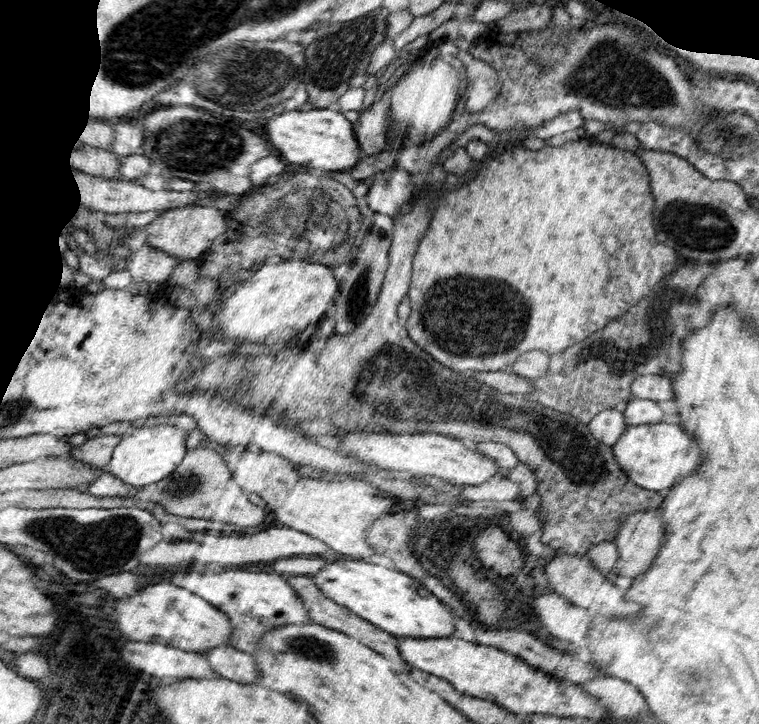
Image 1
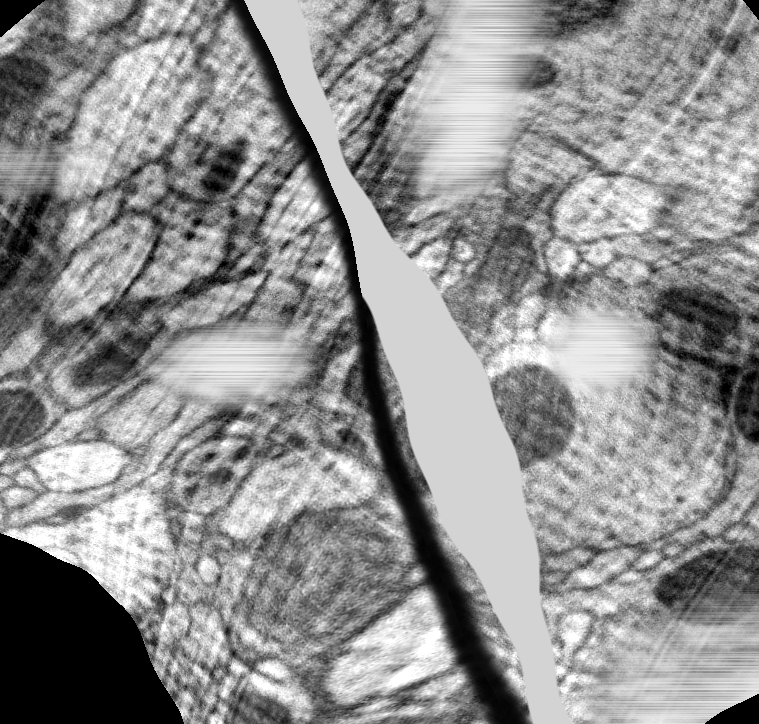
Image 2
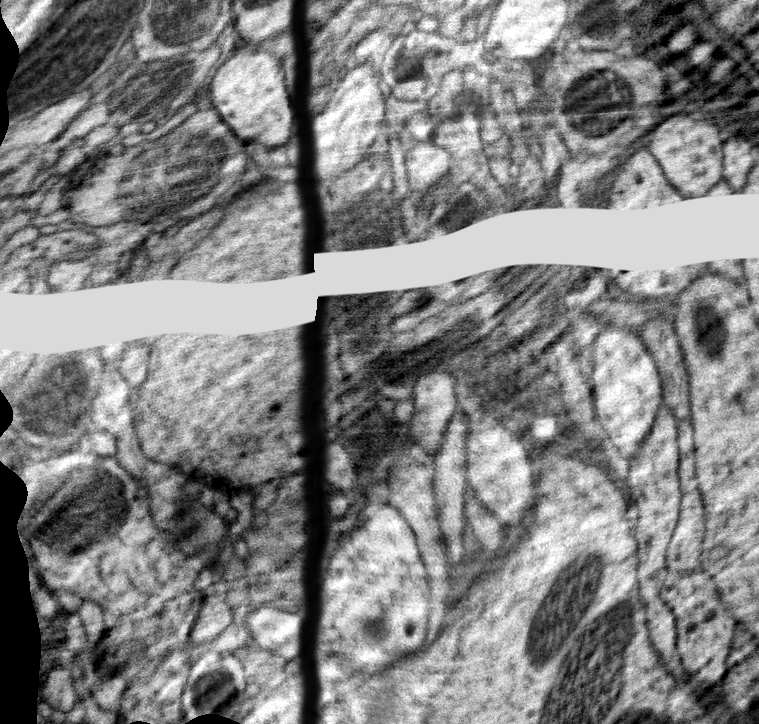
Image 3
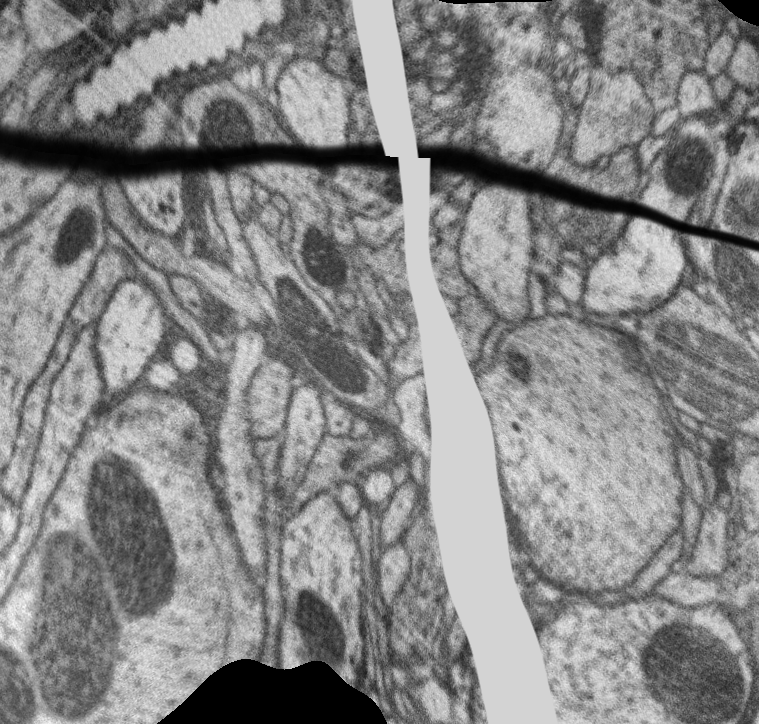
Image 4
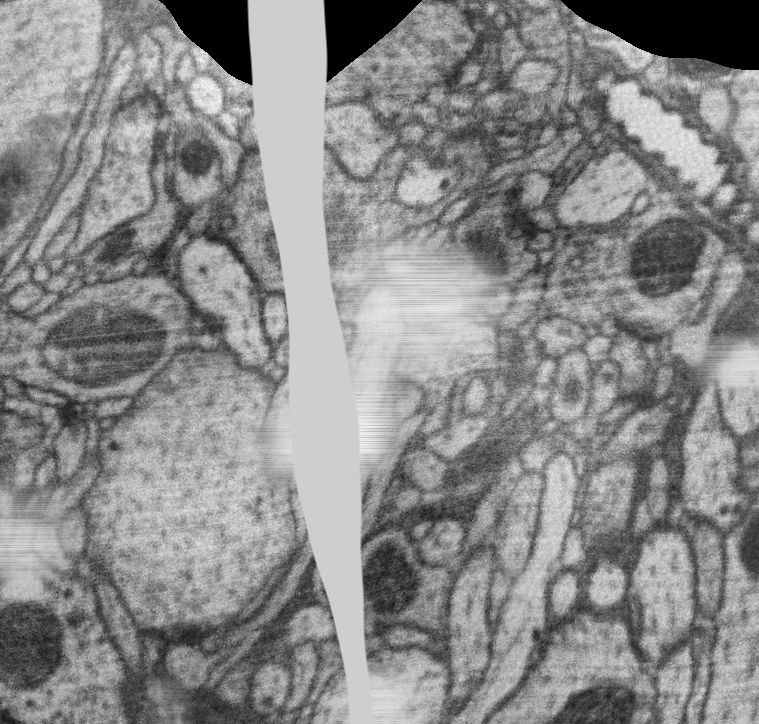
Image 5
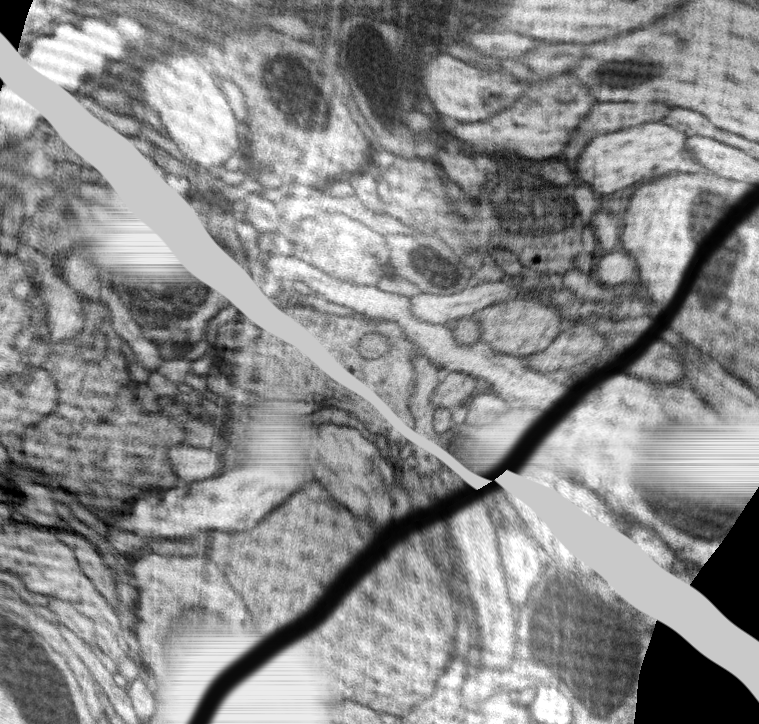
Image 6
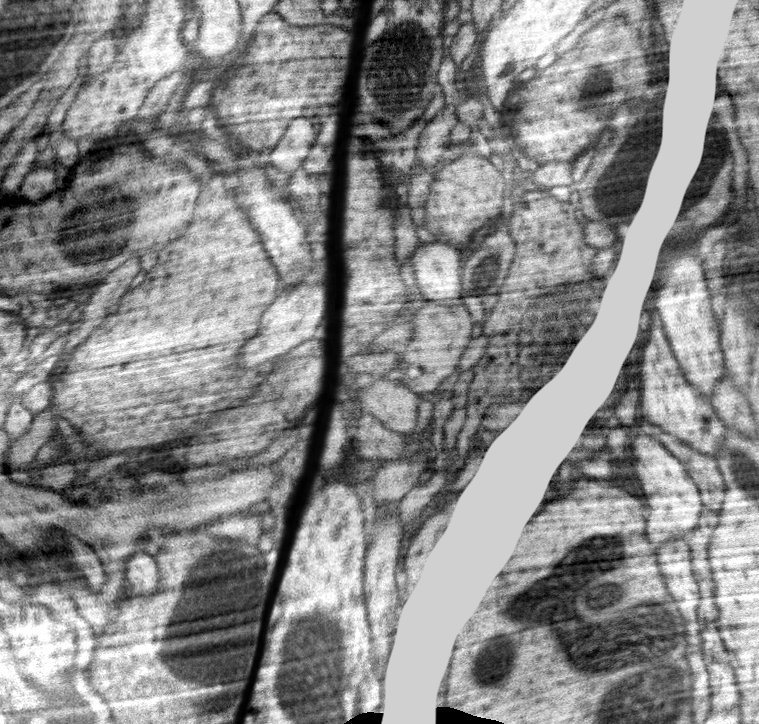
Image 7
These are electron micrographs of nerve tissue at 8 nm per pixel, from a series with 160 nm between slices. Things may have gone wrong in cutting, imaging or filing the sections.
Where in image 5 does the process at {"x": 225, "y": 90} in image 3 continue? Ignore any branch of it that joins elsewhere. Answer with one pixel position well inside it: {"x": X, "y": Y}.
{"x": 225, "y": 295}

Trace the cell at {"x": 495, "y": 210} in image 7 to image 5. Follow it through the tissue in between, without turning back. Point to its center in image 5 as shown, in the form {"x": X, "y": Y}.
{"x": 557, "y": 334}

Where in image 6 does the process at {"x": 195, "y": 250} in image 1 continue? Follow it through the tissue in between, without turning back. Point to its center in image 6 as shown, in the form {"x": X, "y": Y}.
{"x": 10, "y": 410}

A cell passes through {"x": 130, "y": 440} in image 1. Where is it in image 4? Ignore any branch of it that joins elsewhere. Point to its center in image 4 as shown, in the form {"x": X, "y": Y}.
{"x": 311, "y": 97}

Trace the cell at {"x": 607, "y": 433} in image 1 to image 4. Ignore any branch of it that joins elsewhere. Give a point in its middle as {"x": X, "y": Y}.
{"x": 377, "y": 486}

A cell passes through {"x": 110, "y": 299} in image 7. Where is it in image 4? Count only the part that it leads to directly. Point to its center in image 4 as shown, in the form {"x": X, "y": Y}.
{"x": 710, "y": 556}

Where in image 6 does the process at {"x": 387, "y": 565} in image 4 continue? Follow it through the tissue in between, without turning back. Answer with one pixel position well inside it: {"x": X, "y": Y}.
{"x": 520, "y": 558}

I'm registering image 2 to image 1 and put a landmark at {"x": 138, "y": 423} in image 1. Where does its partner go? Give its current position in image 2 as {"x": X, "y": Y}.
{"x": 95, "y": 503}

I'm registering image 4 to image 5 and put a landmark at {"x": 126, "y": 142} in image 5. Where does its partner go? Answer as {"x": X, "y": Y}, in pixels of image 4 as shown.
{"x": 751, "y": 192}

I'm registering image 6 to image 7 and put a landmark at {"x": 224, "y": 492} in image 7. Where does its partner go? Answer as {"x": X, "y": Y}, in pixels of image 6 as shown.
{"x": 490, "y": 594}

